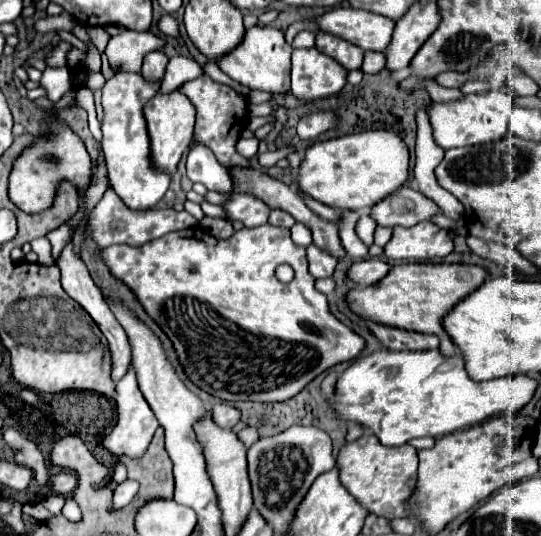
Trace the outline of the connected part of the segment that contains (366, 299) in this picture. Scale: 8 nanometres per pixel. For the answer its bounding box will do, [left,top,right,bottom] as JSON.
[349,262,489,336]

